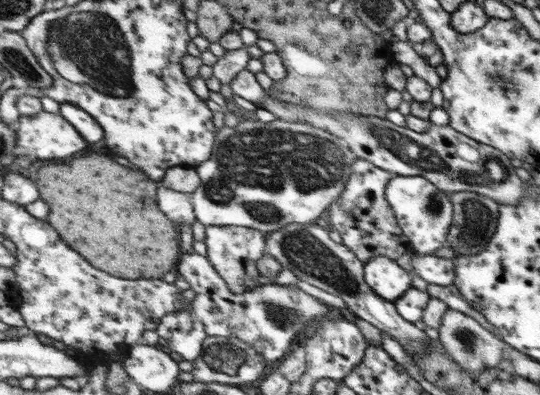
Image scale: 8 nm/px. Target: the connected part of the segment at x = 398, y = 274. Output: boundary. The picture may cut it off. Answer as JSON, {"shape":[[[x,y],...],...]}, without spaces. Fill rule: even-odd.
{"shape":[[[387,256],[374,257],[365,263],[365,279],[382,298],[392,302],[413,288],[413,275]]]}

